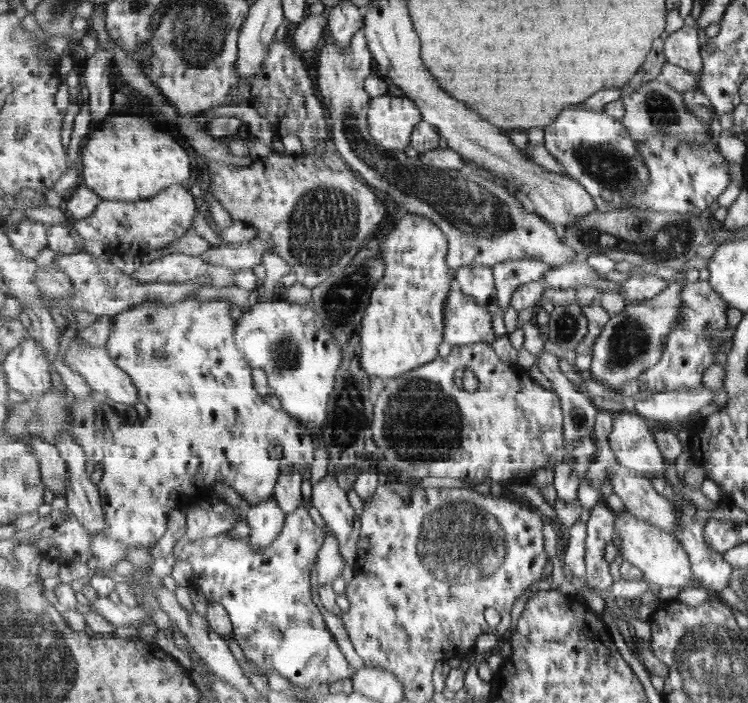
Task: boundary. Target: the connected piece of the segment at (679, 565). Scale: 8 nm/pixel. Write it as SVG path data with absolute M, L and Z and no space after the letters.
M625 510L616 515L615 534L622 541L618 550L621 552L623 560L640 568L644 578L652 584L659 587L668 586L682 589L687 584L691 584L691 580L694 580L690 556L682 542L677 540L673 533L664 532L653 523Z

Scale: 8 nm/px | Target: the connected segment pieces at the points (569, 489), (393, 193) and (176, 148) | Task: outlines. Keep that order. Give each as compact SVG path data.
M561 462L553 466L553 484L562 504L575 502L579 498L580 486L583 481L583 471L573 462Z
M363 30L353 35L351 46L346 49L342 49L336 43L335 37L328 31L320 51L314 77L331 126L330 144L341 153L346 163L359 174L361 179L381 191L382 194L393 198L402 212L430 218L445 231L450 249L447 265L453 273L459 273L461 268L467 265L471 267L483 265L493 268L497 264L509 261L541 260L541 262L547 262L551 268L559 268L567 264L575 264L583 259L580 257L581 250L567 245L564 237L559 236L549 222L540 217L532 208L531 211L527 210L526 206L509 189L503 189L494 180L485 178L467 166L461 170L425 166L420 163L418 157L407 157L404 151L394 152L392 149L384 149L383 145L374 140L368 123L372 98L366 89L366 80L373 72L374 54L371 53L369 40Z
M135 112L108 116L81 147L83 184L107 200L137 202L158 195L173 185L191 180L189 152L167 131L157 128Z

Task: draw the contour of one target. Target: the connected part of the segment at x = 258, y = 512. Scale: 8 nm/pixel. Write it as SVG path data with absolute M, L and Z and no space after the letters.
M275 498L251 506L247 512L249 543L254 548L267 548L279 539L286 523L287 514Z

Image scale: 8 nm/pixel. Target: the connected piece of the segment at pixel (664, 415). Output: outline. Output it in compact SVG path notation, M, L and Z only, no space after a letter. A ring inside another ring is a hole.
M705 386L695 390L655 393L648 399L636 400L635 412L649 422L665 422L675 428L695 412L707 413L713 410L715 395L715 391Z

